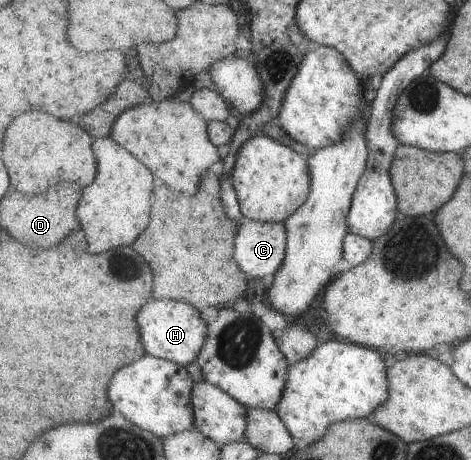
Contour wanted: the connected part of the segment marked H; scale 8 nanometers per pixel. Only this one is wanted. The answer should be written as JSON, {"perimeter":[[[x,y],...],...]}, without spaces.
{"perimeter":[[[178,300],[149,301],[148,305],[138,313],[137,322],[148,354],[183,366],[196,361],[209,334],[209,324],[202,319],[200,311],[193,305]]]}

